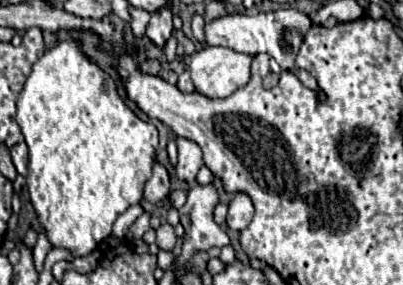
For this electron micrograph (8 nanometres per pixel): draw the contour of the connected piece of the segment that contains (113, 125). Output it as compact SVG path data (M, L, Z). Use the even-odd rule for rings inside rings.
M65 41L55 45L53 49L45 51L45 55L33 65L33 71L19 95L17 101L17 123L25 135L25 143L29 147L29 173L27 173L27 187L29 187L29 197L31 197L31 205L37 213L37 221L41 225L41 229L45 231L49 243L53 249L67 249L73 257L85 257L89 255L103 239L107 239L111 235L111 227L115 223L115 219L131 205L137 205L143 199L143 187L147 183L147 179L151 177L151 167L155 161L155 149L157 149L157 129L151 123L141 121L127 105L125 101L117 95L117 87L113 83L113 79L101 71L95 63L89 61L89 57L85 57L75 41Z

